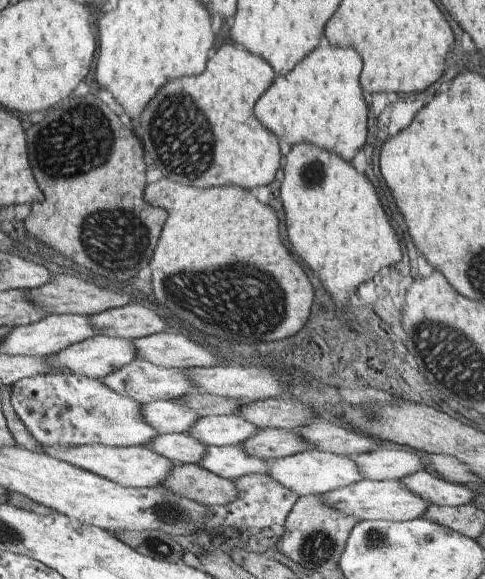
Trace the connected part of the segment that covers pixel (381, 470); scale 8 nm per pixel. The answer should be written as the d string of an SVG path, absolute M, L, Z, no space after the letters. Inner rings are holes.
M377 448L353 456L365 480L400 480L411 473L423 471L423 461L411 449Z

